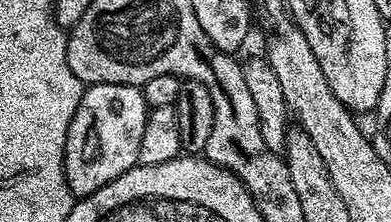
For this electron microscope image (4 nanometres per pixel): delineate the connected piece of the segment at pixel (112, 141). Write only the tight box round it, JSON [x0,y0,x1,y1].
[63,85,148,198]

